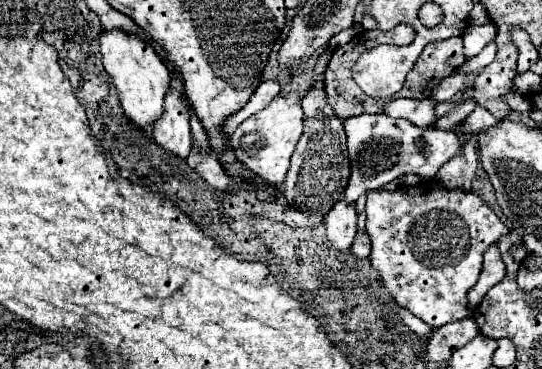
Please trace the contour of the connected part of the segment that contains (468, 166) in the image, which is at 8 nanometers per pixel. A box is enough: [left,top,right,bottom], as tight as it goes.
[436,133,480,191]

